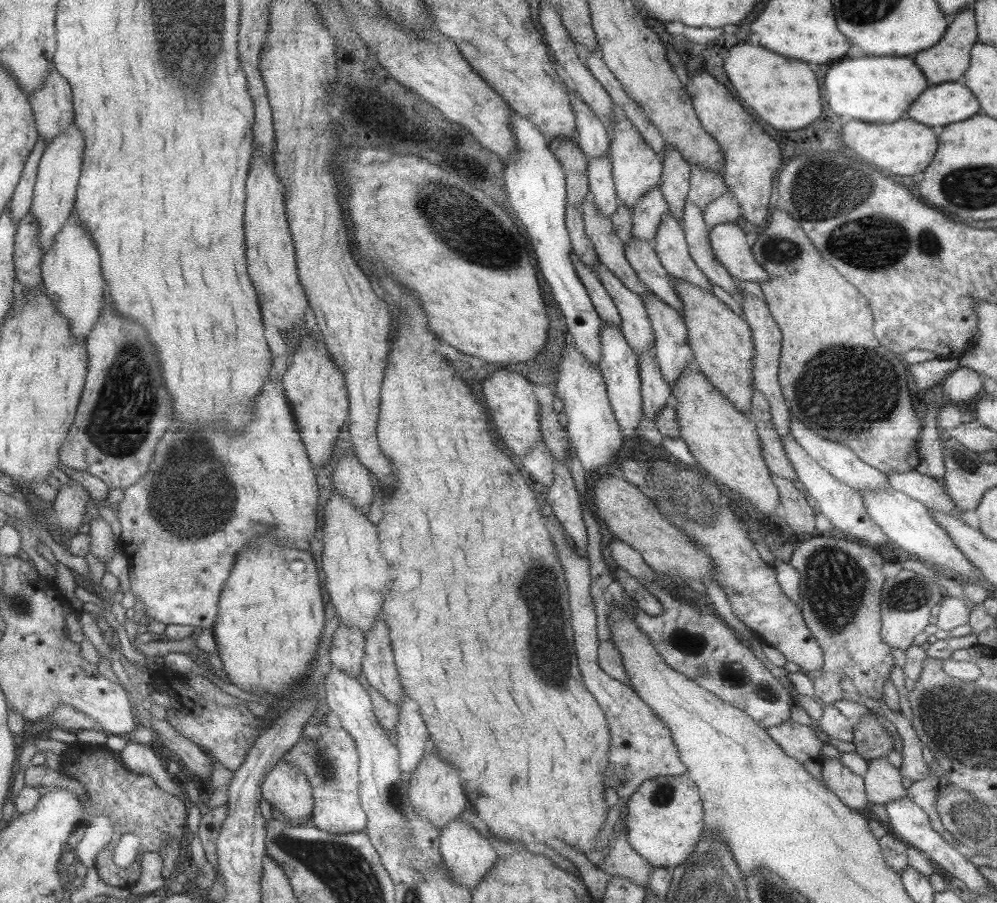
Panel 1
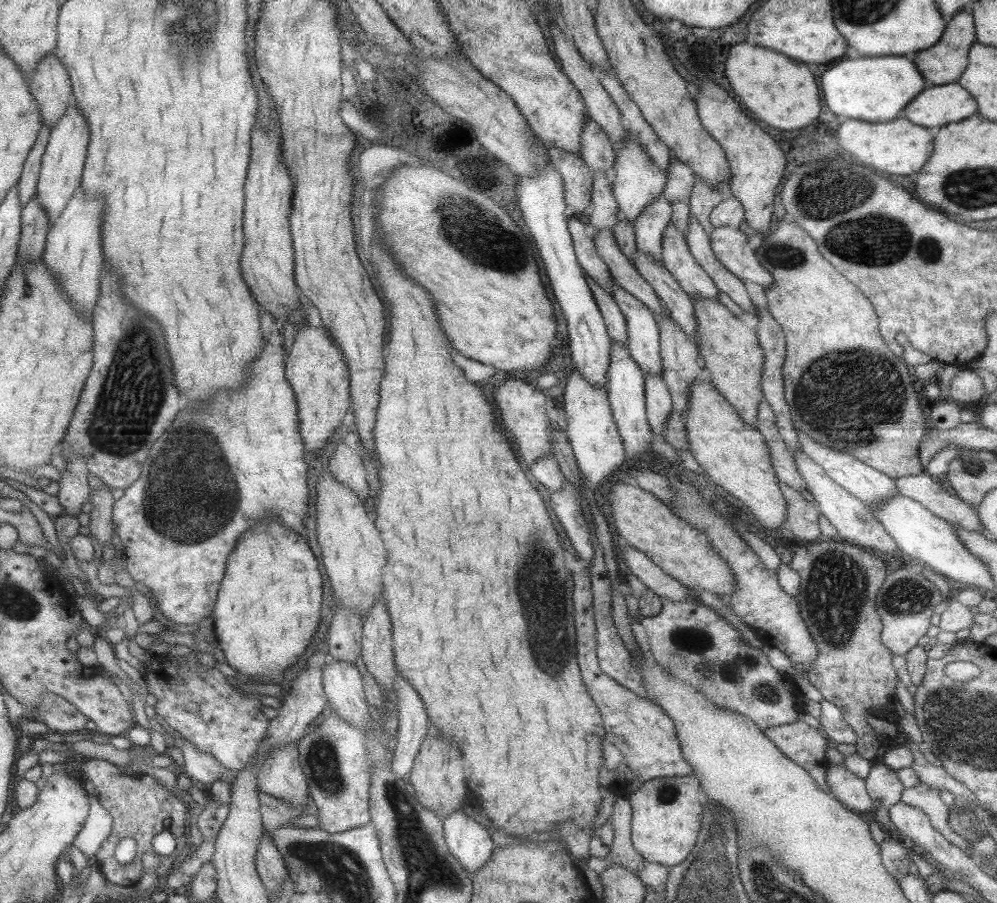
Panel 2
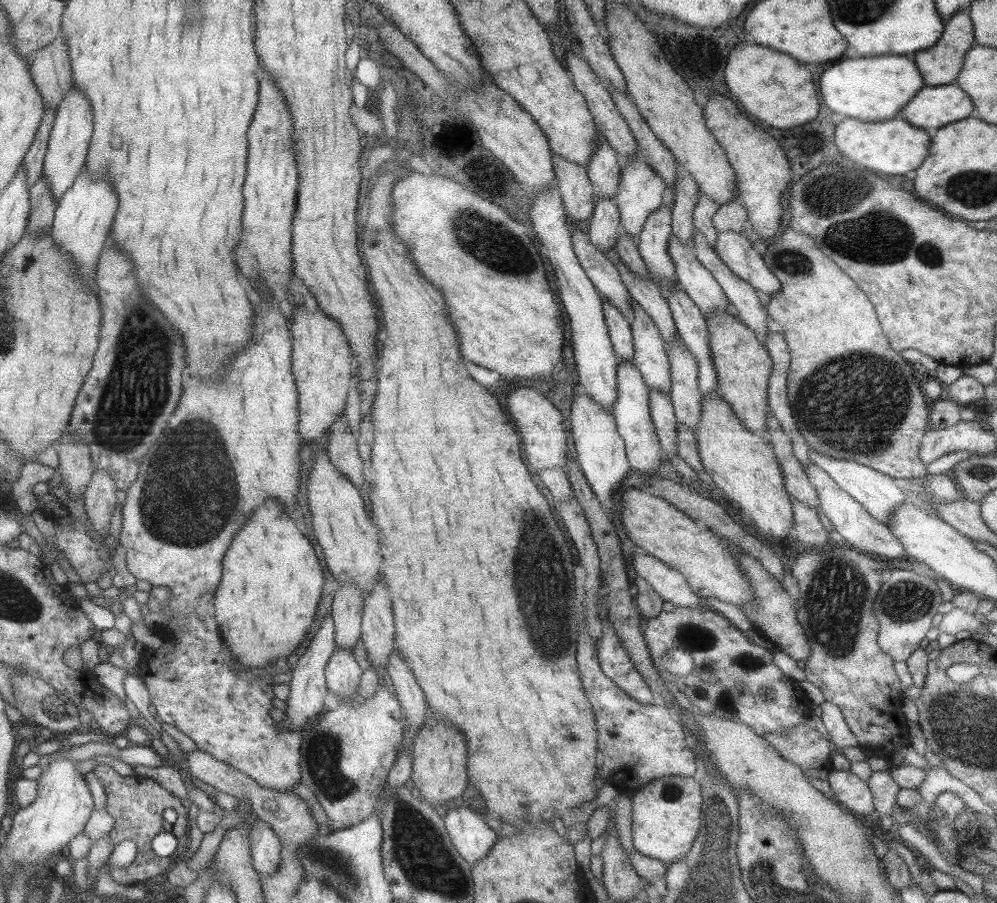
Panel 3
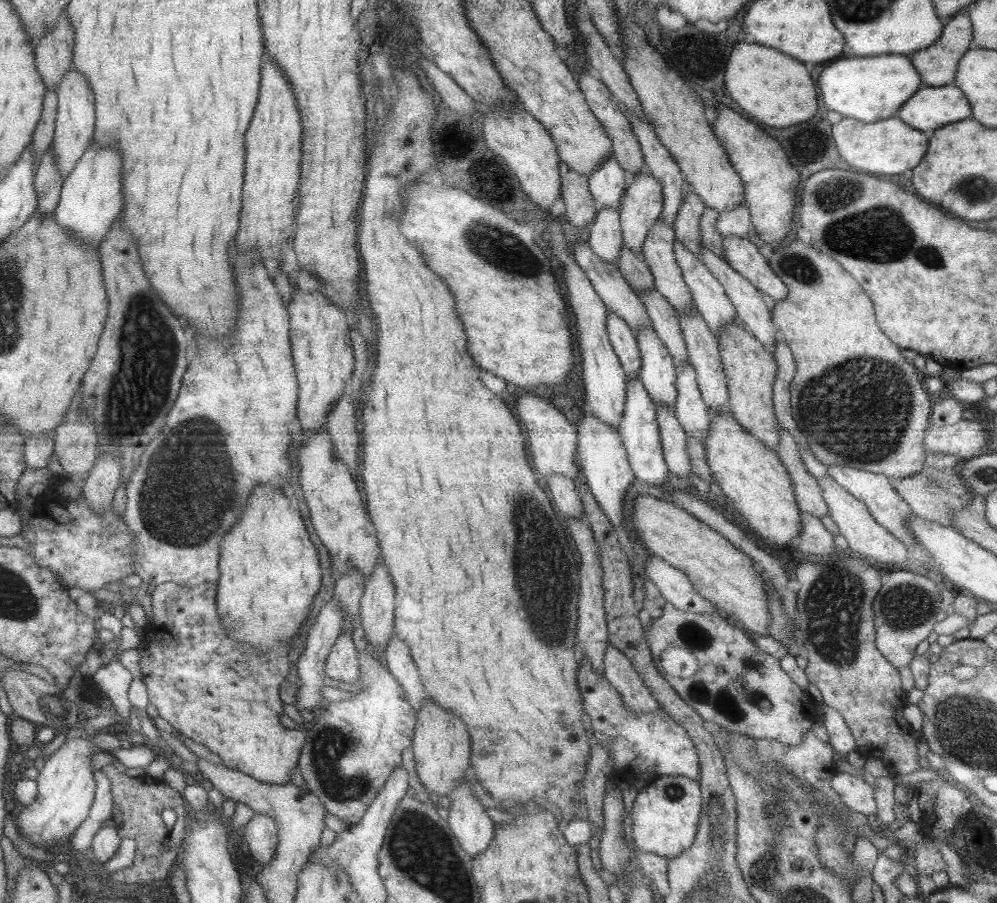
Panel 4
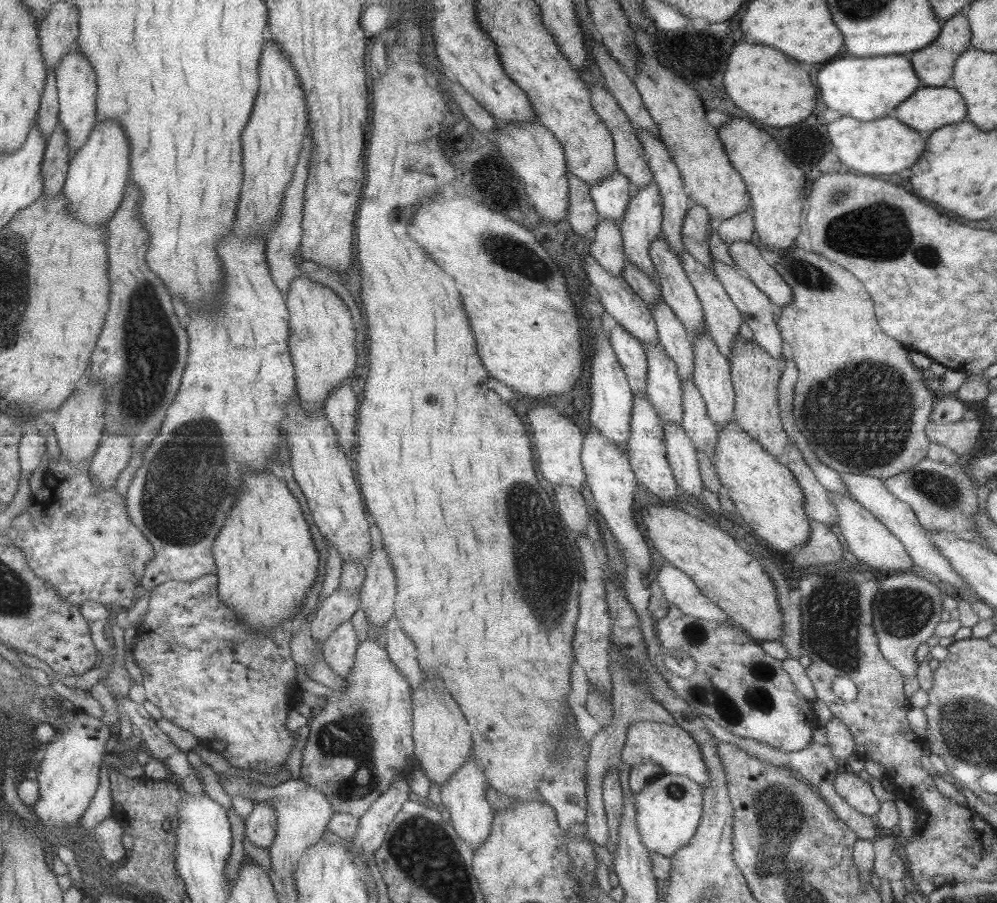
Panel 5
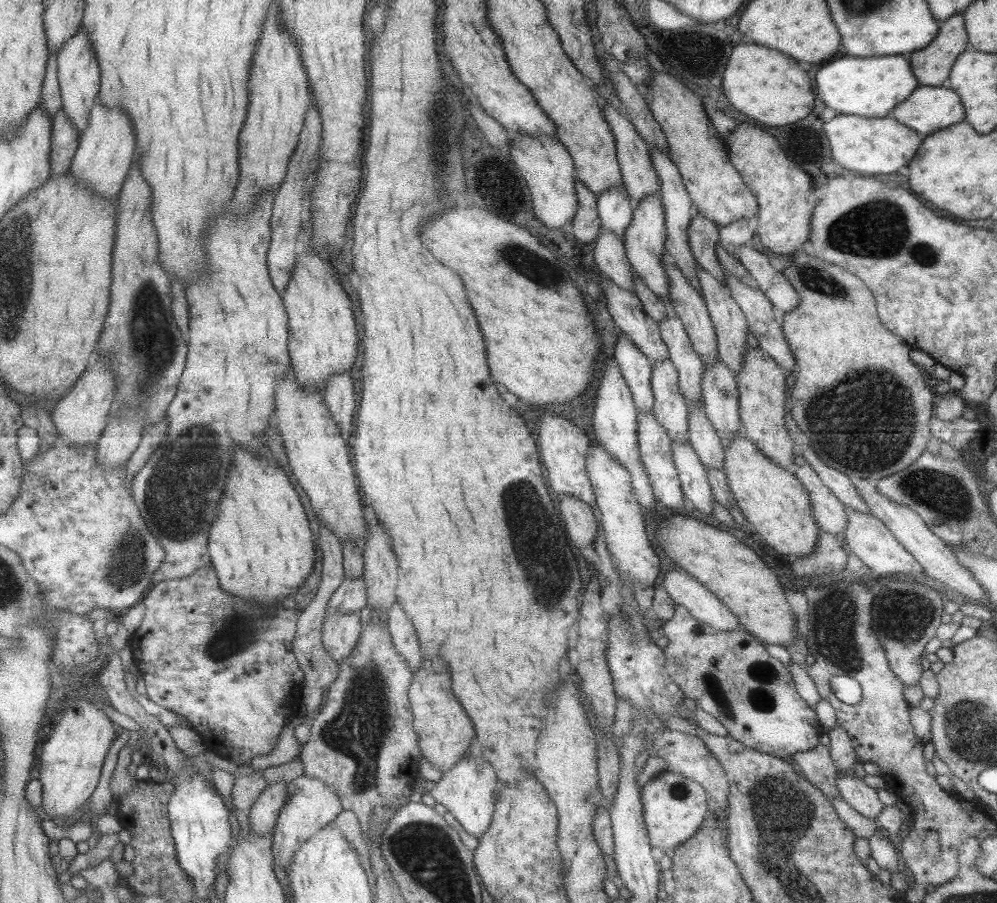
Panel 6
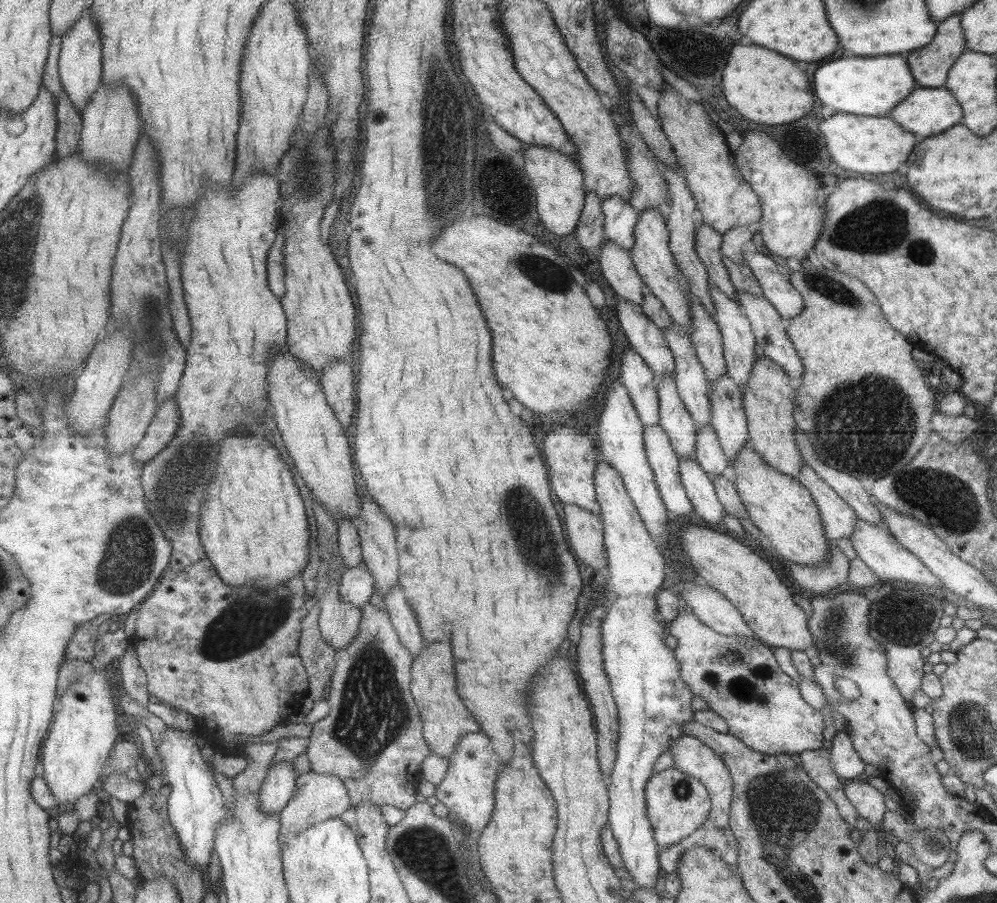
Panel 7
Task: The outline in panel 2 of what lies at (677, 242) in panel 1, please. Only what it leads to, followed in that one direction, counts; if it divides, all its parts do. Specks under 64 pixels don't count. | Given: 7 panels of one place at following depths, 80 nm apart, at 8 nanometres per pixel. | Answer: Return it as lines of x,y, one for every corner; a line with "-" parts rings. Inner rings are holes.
669,221
662,232
660,262
691,297
717,300
718,288
691,256
684,235

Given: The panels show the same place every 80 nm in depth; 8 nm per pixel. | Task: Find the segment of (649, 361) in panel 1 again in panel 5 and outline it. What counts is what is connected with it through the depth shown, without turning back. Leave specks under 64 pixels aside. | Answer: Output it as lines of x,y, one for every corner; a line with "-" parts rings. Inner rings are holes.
662,422
665,454
676,483
687,495
701,497
703,485
699,476
697,451
677,423

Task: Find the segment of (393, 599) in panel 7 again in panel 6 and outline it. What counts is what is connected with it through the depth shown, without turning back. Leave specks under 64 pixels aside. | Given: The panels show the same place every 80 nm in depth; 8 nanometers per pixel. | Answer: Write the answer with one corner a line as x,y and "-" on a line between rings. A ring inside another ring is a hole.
393,604
389,614
385,614
385,616
389,616
385,620
385,624
387,624
386,629
389,630
393,648
397,650
397,655
401,654
405,658
405,662
409,662
411,672
415,672
421,662
421,656
419,656
417,638
415,638
415,632
413,632
409,620
401,612
401,608
397,608
397,604

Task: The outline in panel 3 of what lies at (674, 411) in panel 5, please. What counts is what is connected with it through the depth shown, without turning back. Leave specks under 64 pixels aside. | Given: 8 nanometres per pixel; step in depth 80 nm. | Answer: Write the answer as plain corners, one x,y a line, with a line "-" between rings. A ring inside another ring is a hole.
633,299
629,302
633,320
630,322
630,331
633,336
633,358
630,360
633,366
641,373
649,390
657,389
668,394
670,385
670,372
666,358
666,342
661,339
658,328
650,316

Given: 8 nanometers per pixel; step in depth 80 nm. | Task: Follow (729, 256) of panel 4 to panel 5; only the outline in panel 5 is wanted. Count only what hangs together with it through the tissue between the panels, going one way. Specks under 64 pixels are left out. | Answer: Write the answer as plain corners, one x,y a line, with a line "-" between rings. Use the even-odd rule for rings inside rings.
734,240
727,245
729,256
746,277
780,308
792,299
792,292
777,271
765,263
760,251
749,241

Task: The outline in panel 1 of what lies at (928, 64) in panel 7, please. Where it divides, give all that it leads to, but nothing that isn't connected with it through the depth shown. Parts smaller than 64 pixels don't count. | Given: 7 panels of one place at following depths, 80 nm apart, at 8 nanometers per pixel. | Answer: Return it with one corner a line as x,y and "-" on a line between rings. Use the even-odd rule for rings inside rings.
967,9
959,11
955,18
948,23
945,34
943,34
943,42
939,40
933,48
929,48
925,52
919,52
915,56
915,64
921,68
921,72
925,74
926,81
929,84
937,85
943,82
953,82
957,78
960,79
963,72
967,70
970,50
978,42
973,14
973,11

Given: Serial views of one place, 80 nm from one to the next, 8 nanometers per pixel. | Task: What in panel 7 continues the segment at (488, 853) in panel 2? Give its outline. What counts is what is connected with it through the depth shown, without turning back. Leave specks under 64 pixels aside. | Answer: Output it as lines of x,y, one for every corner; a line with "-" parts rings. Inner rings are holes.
481,732
464,734
458,742
458,747
448,759
448,769
445,776
434,785
435,799
448,808
471,833
480,833
489,822
494,809
495,783
500,764
493,756
493,748
489,740

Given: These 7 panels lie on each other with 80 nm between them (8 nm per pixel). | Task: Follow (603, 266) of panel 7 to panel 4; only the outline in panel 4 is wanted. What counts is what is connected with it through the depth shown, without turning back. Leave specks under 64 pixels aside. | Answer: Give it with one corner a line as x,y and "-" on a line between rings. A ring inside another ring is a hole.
598,207
588,229
589,248
605,262
615,263
623,245
618,209

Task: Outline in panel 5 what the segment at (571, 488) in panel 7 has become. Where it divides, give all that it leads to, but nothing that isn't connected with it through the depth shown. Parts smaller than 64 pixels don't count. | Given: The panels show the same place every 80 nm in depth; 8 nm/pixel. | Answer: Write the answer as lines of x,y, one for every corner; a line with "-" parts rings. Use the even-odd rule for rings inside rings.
530,402
526,416
527,427
531,428
531,432
534,434
532,436
533,446
535,446
535,452
537,452
541,476
553,486
572,486
580,492
586,482
586,474
583,472
583,466
580,463
581,443
584,437
581,428
578,428
567,416
559,414
555,408
551,408
543,402

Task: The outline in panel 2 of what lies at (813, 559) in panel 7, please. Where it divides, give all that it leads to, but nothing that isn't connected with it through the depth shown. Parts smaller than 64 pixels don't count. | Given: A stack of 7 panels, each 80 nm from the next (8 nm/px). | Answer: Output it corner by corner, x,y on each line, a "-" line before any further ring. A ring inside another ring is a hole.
704,378
693,381
690,386
683,421
688,449
704,474
747,506
763,528
782,528
782,523
786,522
785,499
777,486
779,480
773,472
763,435
753,425
743,422
735,409

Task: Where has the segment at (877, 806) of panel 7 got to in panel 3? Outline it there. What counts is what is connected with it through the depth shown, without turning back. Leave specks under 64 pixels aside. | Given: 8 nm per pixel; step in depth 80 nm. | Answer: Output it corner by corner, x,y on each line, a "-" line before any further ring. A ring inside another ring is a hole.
836,765
828,774
828,783
834,792
833,800
845,810
859,817
874,810
867,783
849,770
837,770

